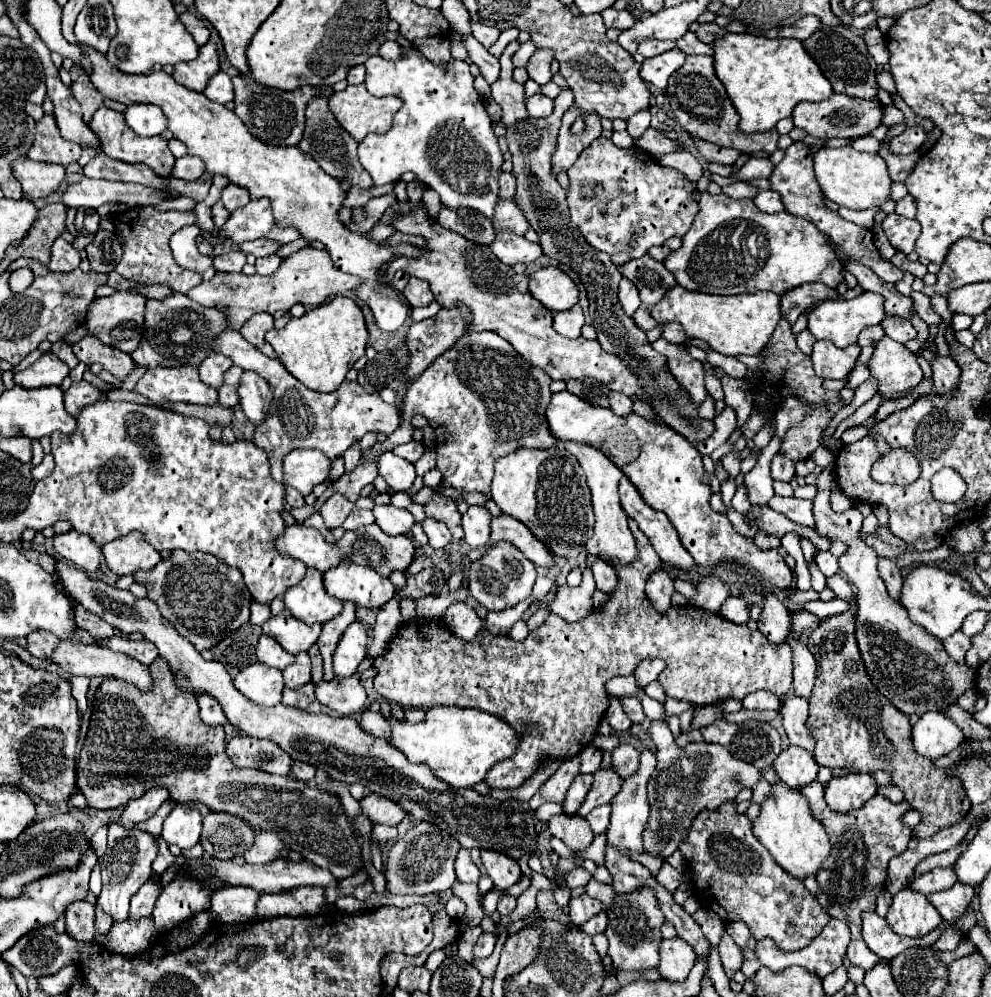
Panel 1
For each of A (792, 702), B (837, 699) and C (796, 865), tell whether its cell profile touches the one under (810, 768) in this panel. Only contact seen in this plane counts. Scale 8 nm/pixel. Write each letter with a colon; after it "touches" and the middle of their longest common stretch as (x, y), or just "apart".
A: touches (803, 749)
B: touches (815, 760)
C: touches (788, 785)

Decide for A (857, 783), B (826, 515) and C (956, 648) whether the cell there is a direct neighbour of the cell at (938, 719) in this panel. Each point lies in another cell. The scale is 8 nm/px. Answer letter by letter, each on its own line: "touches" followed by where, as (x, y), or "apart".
A: apart
B: touches (931, 710)
C: apart

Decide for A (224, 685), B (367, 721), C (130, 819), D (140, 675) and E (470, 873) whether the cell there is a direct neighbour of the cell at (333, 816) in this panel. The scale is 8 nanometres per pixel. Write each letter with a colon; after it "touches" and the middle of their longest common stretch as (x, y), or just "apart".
A: touches (174, 675)
B: apart
C: touches (148, 791)
D: touches (132, 683)
E: apart

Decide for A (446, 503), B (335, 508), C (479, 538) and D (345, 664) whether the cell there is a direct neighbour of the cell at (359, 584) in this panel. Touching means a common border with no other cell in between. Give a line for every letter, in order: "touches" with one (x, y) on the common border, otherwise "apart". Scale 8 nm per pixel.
A: apart
B: apart
C: apart
D: apart

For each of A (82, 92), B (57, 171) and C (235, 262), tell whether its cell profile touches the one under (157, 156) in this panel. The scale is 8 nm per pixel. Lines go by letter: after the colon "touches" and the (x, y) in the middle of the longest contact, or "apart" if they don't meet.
A: touches (105, 107)
B: apart
C: apart

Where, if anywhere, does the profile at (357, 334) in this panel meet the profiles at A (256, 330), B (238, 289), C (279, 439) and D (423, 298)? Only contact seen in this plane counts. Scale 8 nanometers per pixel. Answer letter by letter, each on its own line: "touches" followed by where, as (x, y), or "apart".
A: touches (266, 333)
B: touches (322, 303)
C: touches (306, 385)
D: apart

